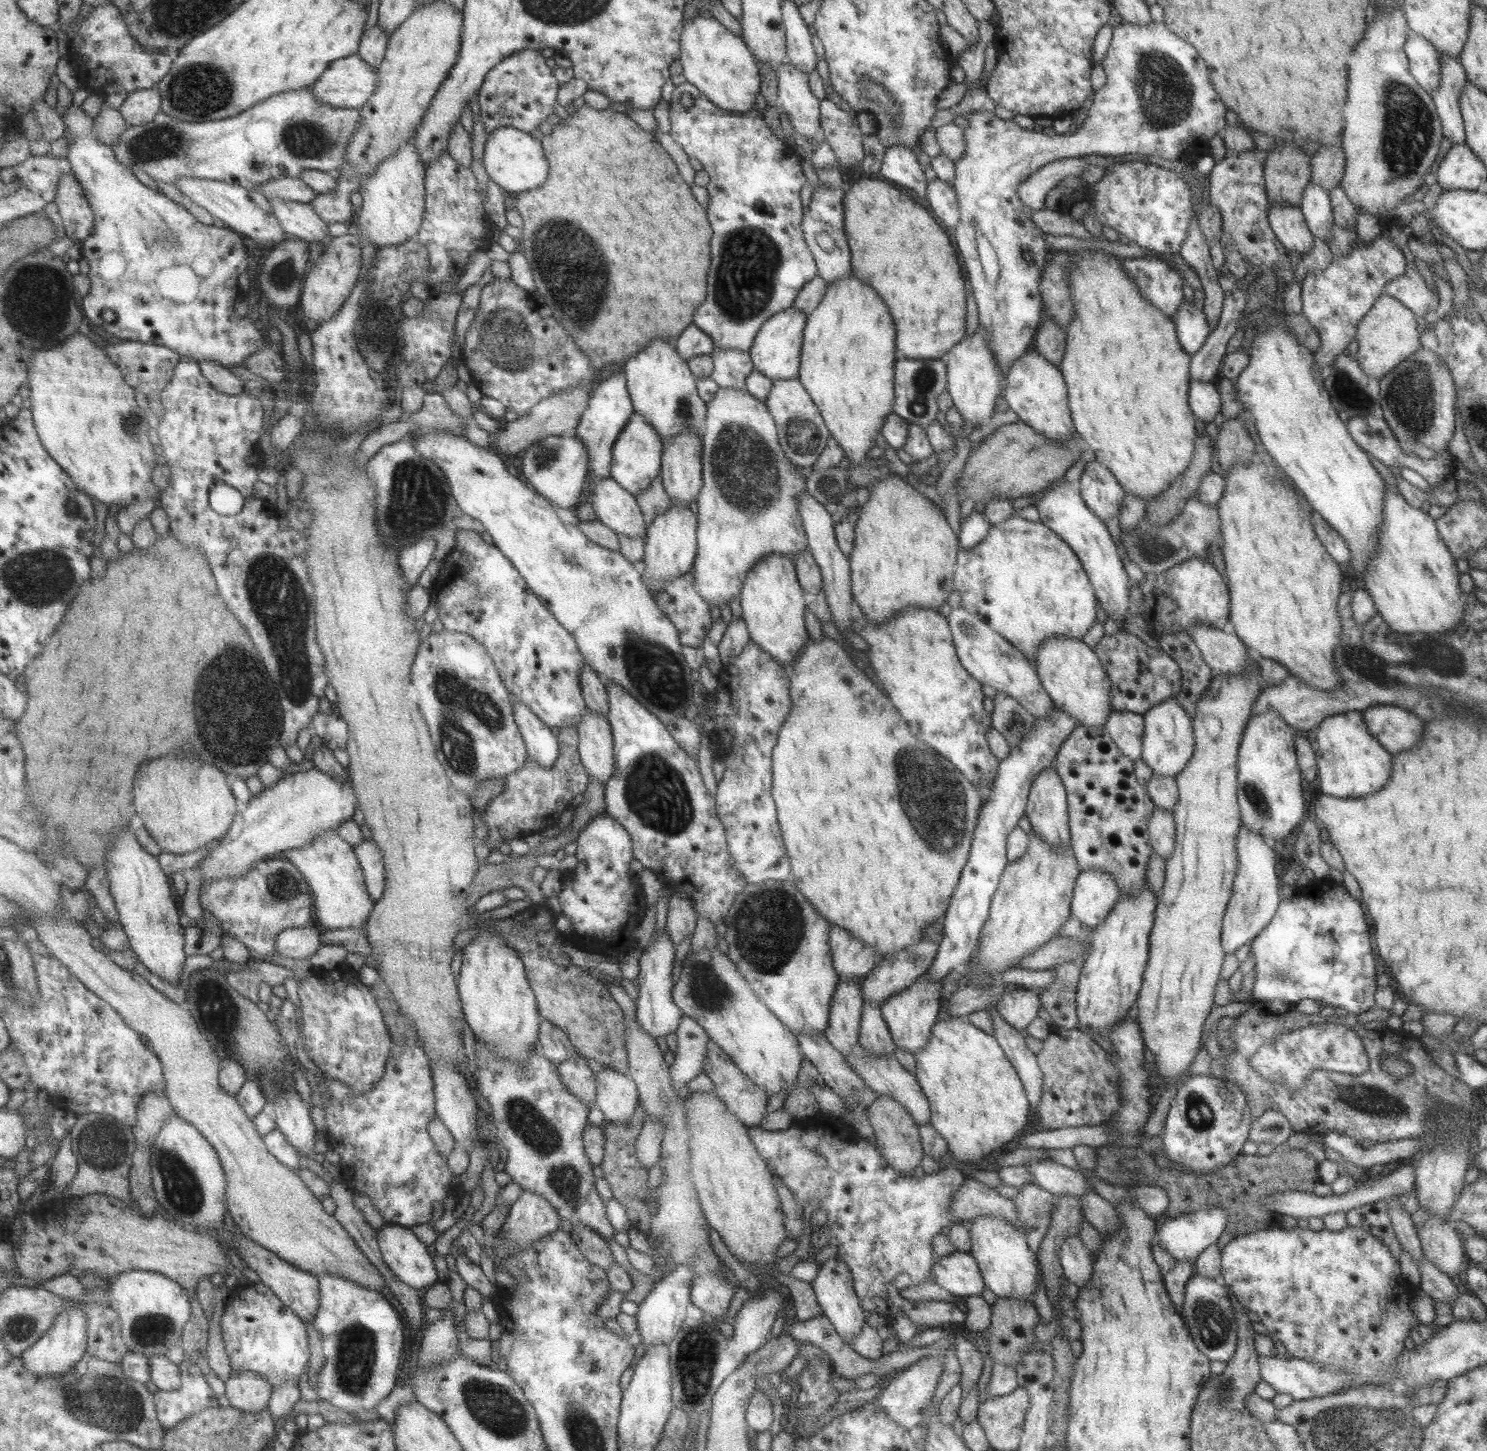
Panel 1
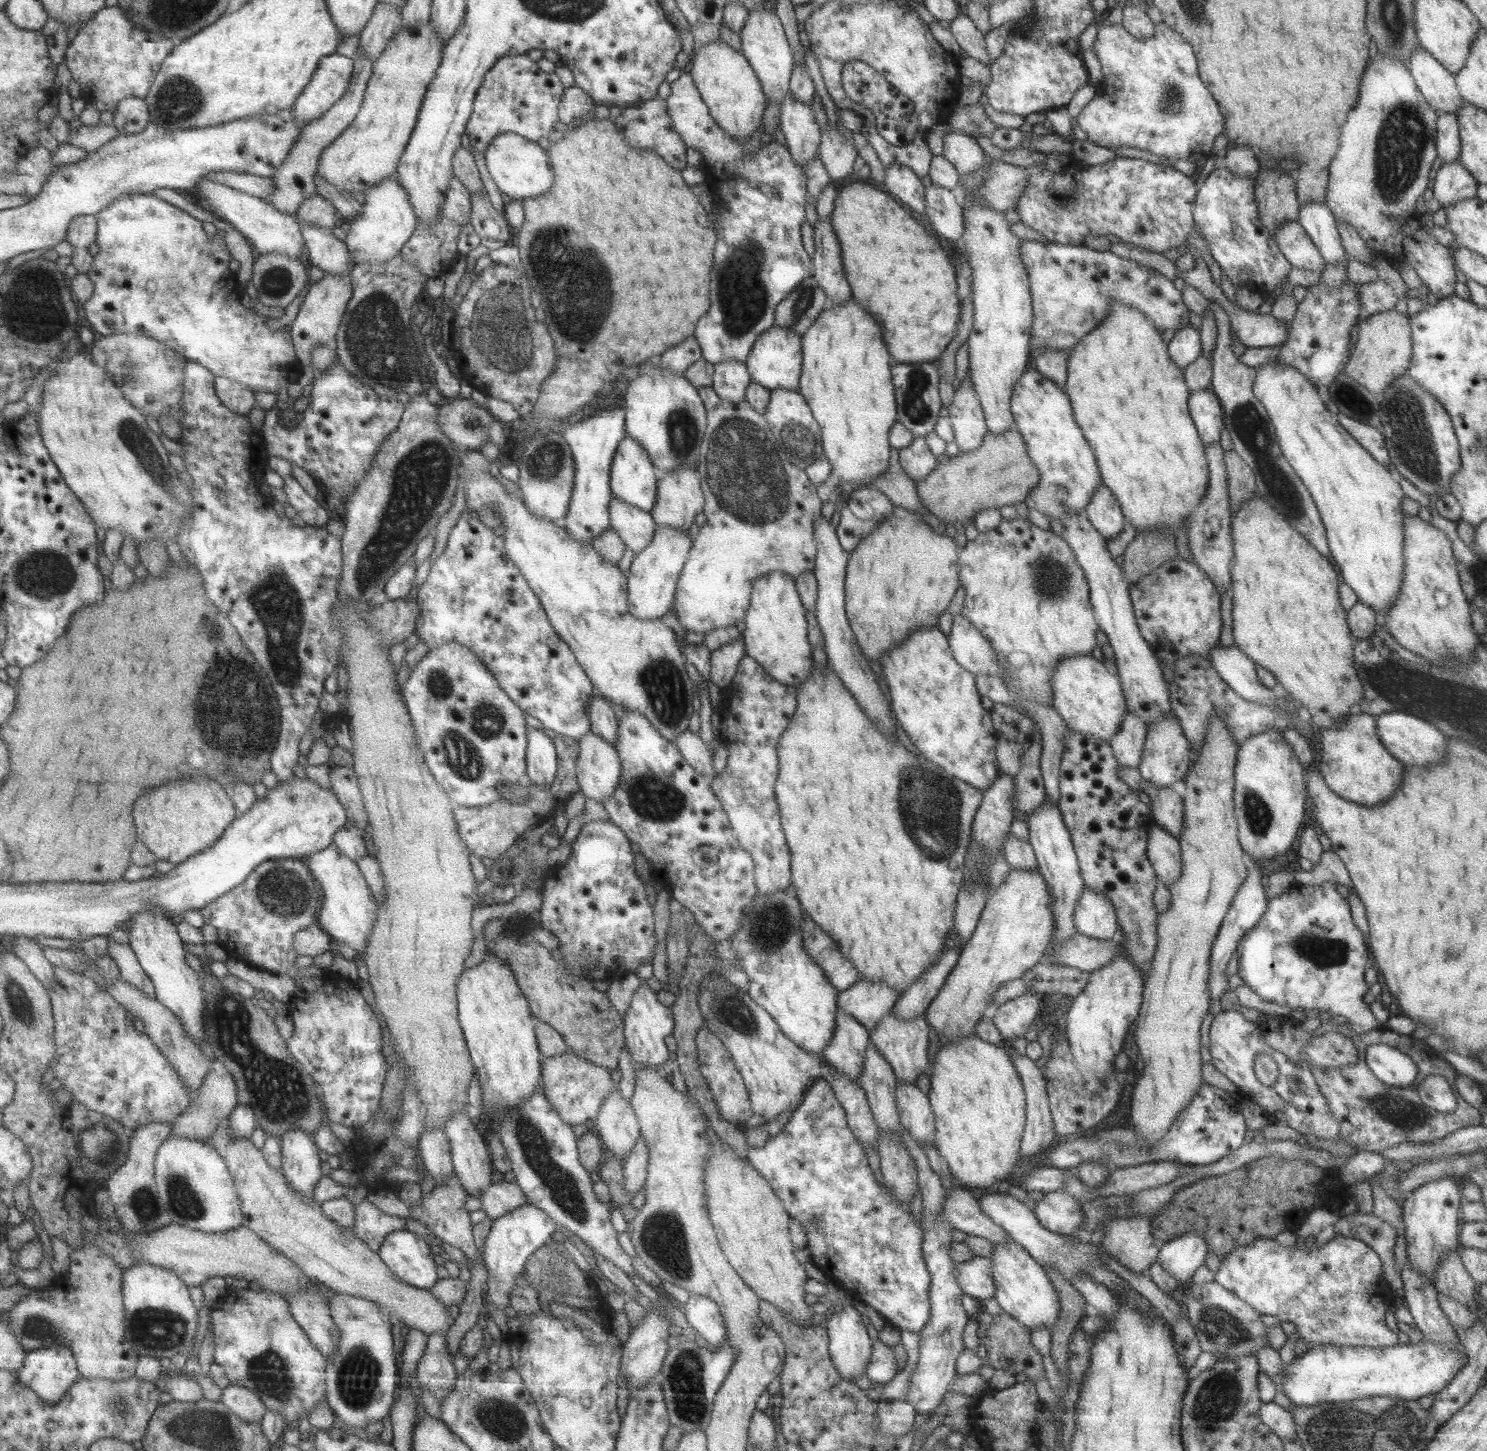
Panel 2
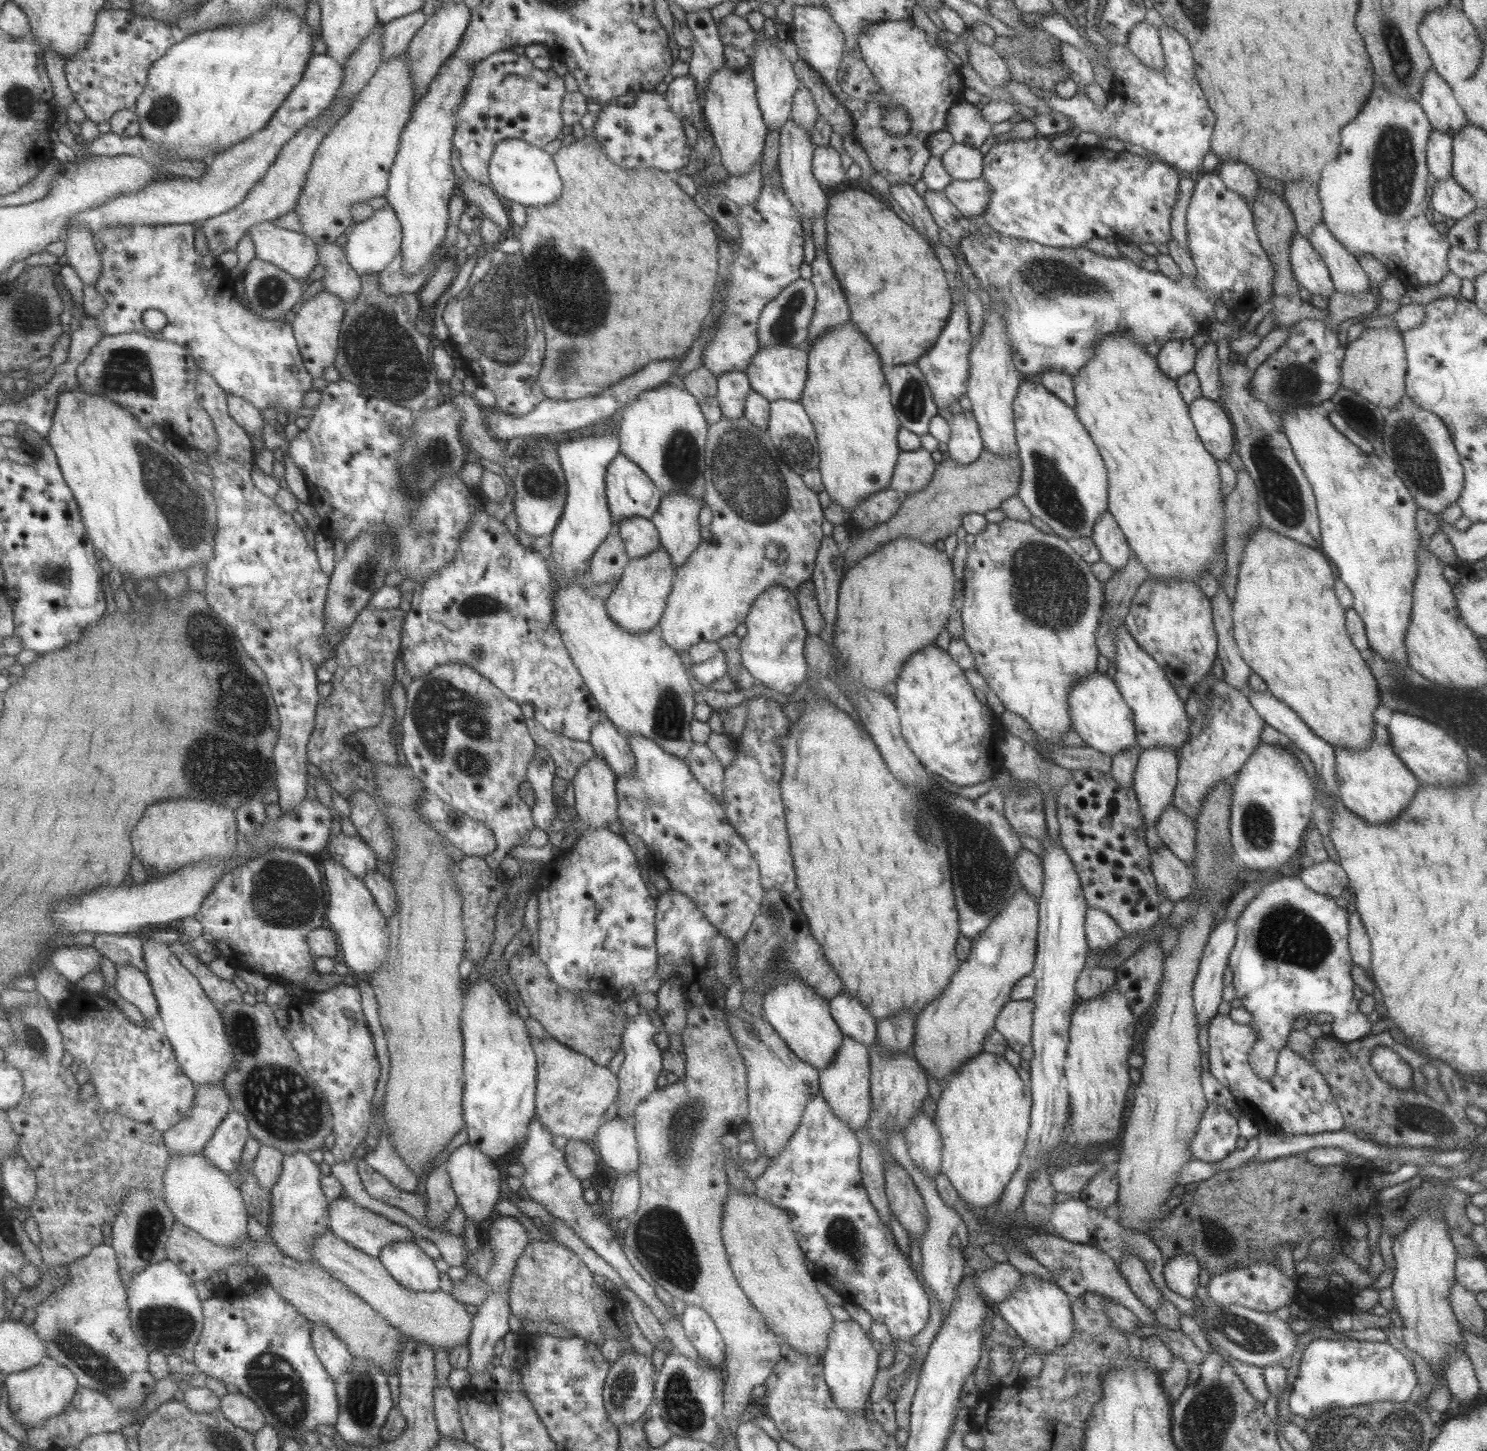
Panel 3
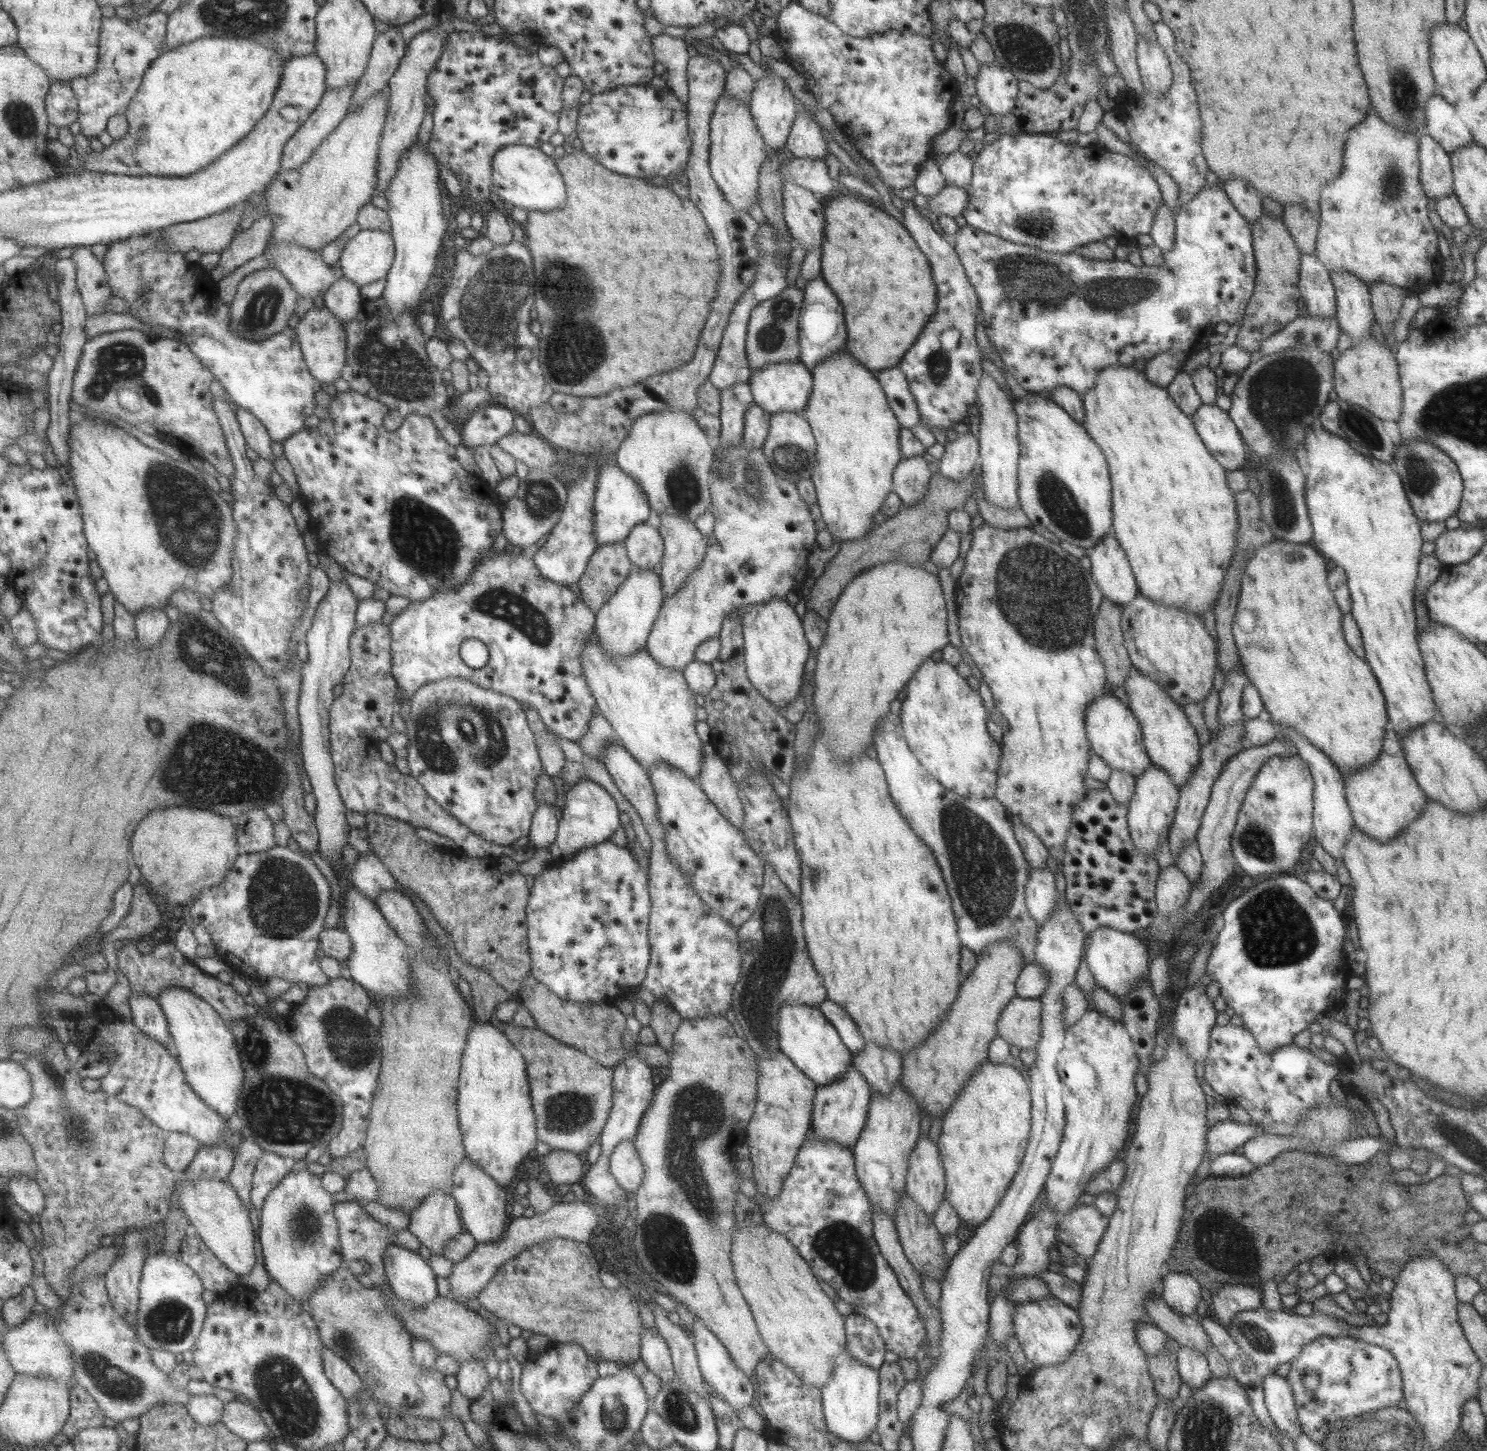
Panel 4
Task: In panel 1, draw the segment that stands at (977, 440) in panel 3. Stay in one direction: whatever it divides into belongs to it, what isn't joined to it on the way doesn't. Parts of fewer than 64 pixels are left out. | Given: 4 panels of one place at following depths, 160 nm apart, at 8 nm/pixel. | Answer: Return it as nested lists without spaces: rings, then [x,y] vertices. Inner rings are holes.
[[[978,324],[972,336],[966,335],[943,356],[946,366],[946,391],[964,422],[978,427],[984,424],[994,412],[996,396],[1003,390],[1004,382],[996,367],[994,354],[986,345],[986,332]]]

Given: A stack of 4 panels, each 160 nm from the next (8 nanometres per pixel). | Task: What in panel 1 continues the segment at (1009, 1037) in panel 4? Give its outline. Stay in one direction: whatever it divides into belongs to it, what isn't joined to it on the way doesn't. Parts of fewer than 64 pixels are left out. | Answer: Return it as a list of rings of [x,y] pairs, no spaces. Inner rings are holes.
[[[1025,988],[1004,992],[997,1001],[998,1015],[1015,1030],[1023,1030],[1034,1018],[1040,1008],[1038,992]]]

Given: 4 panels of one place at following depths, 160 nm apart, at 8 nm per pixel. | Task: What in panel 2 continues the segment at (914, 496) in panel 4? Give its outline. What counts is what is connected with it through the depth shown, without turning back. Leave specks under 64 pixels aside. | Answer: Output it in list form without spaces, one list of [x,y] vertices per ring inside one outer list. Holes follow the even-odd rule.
[[[914,436],[909,446],[898,450],[900,467],[913,482],[927,476],[936,467],[936,459],[923,436]]]

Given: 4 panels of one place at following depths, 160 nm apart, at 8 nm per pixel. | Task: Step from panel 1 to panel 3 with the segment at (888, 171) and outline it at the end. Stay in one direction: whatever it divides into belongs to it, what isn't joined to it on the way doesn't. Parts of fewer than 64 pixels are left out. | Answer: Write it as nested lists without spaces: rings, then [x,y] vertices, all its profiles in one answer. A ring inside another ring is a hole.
[[[891,185],[888,194],[896,200],[903,212],[911,219],[913,228],[927,243],[939,241],[938,226],[934,223],[923,198],[919,197],[911,185]]]

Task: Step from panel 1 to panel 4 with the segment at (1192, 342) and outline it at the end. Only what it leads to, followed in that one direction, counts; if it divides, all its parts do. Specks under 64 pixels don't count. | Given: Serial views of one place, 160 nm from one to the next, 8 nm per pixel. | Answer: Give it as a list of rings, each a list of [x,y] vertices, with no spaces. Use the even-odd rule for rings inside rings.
[[[1162,352],[1146,360],[1143,373],[1149,383],[1157,387],[1167,387],[1175,374],[1179,374],[1180,366],[1188,359],[1180,352]]]

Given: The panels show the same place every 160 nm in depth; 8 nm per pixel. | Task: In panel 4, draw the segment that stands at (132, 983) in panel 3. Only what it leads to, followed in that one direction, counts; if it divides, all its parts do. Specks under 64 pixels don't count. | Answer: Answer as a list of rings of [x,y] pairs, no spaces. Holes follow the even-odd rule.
[[[133,994],[129,998],[133,1021],[149,1038],[156,1039],[169,1046],[169,1038],[172,1034],[169,1028],[168,1018],[157,998],[148,994]]]

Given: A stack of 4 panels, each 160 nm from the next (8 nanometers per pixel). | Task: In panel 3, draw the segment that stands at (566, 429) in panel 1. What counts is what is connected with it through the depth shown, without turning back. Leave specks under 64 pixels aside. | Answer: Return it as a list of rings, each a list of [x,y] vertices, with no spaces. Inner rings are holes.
[[[587,130],[581,140],[567,140],[563,143],[552,155],[552,162],[562,182],[562,193],[557,202],[526,207],[526,221],[517,240],[520,244],[520,253],[526,262],[530,284],[535,286],[537,292],[535,298],[543,320],[545,350],[541,368],[538,370],[537,384],[546,397],[553,400],[567,400],[598,395],[604,388],[619,383],[621,379],[653,360],[680,358],[688,351],[689,344],[695,340],[695,330],[698,335],[703,320],[709,316],[709,308],[713,304],[713,296],[717,290],[717,236],[713,230],[713,223],[694,203],[694,199],[685,194],[676,182],[656,169],[621,169],[613,165],[613,162],[603,154],[601,145],[597,145],[592,130]]]

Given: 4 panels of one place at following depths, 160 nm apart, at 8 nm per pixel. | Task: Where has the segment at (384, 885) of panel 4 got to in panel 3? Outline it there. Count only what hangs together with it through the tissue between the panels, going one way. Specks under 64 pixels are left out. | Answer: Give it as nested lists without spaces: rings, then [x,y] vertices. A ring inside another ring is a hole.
[[[341,832],[329,842],[328,852],[333,860],[349,868],[359,879],[370,870],[376,870],[376,854],[358,836]]]

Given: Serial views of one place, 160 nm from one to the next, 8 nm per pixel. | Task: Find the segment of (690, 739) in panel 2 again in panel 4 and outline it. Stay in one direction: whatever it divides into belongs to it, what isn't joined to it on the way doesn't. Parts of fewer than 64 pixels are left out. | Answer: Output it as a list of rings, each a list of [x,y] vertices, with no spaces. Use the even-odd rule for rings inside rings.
[[[710,742],[702,743],[702,763],[697,781],[727,822],[741,831],[744,818],[738,788],[727,772],[727,767],[712,748]]]

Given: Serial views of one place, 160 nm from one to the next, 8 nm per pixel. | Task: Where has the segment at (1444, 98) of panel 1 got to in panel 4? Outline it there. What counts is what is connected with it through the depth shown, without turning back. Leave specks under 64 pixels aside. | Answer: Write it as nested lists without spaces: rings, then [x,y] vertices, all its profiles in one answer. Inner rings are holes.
[[[1426,133],[1418,144],[1419,180],[1427,198],[1441,198],[1453,192],[1449,154]]]

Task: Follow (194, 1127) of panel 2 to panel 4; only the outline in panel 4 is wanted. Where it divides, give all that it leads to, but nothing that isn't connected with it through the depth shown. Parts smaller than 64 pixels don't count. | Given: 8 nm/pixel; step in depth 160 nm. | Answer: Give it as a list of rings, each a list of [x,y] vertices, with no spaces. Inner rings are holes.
[[[179,1132],[167,1133],[168,1141],[164,1148],[164,1159],[168,1167],[177,1172],[183,1172],[202,1149],[199,1140],[191,1135]]]

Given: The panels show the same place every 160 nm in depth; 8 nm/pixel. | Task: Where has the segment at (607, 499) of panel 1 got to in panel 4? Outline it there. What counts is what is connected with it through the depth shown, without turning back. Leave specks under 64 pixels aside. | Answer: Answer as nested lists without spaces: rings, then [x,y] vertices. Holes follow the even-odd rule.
[[[653,521],[635,525],[622,543],[633,568],[658,569],[664,551],[664,542]]]

